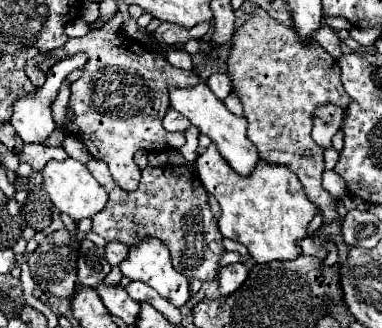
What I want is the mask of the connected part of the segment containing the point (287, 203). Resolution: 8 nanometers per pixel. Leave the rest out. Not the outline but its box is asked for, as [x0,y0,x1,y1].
[194,145,316,263]

